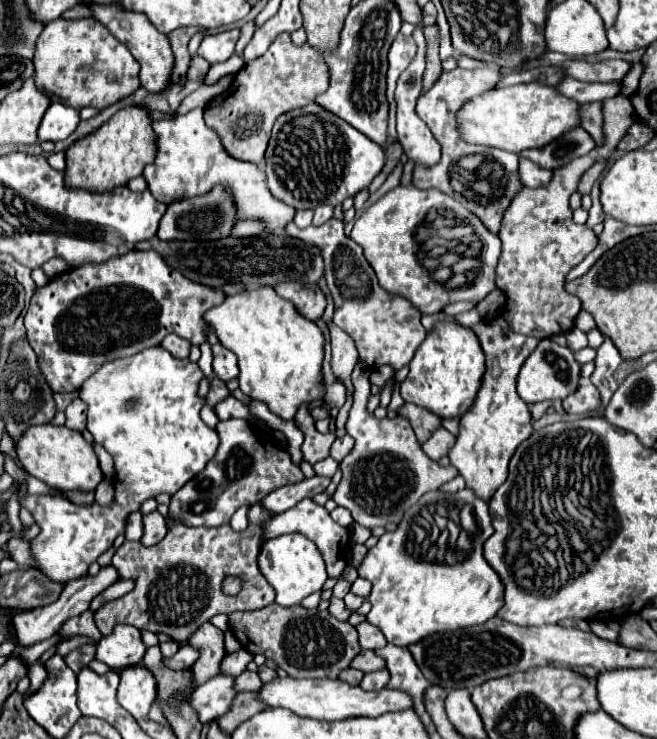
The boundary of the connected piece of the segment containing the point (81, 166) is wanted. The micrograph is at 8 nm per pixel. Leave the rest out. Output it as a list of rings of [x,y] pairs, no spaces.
[[[123,108],[97,132],[67,148],[67,186],[83,190],[115,190],[115,186],[127,186],[131,178],[141,176],[143,168],[153,162],[155,152],[155,134],[151,130],[151,118],[147,110]]]

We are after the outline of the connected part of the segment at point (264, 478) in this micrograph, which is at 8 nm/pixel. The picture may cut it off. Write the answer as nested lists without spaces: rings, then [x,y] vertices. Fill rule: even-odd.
[[[231,418],[219,422],[215,430],[221,440],[215,458],[211,458],[211,462],[195,478],[191,478],[191,482],[187,482],[179,492],[171,496],[167,514],[169,520],[183,522],[185,526],[223,526],[229,524],[237,508],[245,504],[257,504],[269,492],[303,480],[301,468],[291,462],[289,454],[277,448],[275,442],[253,428],[247,420]],[[199,502],[203,506],[201,514],[193,510]]]

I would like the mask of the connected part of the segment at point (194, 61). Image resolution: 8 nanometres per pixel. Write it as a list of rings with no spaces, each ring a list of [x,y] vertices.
[[[199,54],[191,56],[191,64],[189,64],[189,70],[187,70],[187,78],[189,80],[197,80],[199,76],[203,76],[207,72],[209,72],[209,62],[203,60]]]

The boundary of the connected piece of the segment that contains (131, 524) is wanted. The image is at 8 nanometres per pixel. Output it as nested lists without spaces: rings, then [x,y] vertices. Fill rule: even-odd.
[[[140,511],[130,514],[127,518],[127,532],[125,539],[128,541],[140,541],[142,537],[142,514]]]

